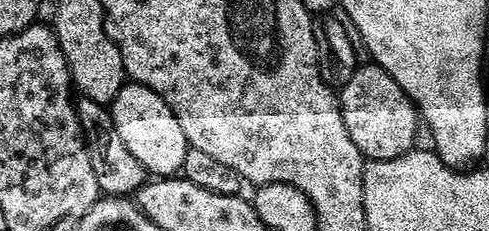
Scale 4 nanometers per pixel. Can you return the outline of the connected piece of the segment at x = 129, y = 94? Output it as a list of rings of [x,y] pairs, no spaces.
[[[130,82],[121,90],[119,97],[115,97],[111,110],[115,129],[119,129],[119,137],[123,137],[123,145],[131,149],[135,161],[139,161],[150,176],[173,177],[183,172],[183,161],[187,161],[191,148],[183,133],[183,125],[179,125],[175,113],[163,97],[143,85]]]

